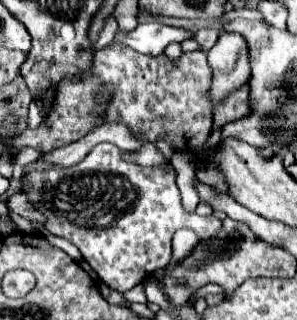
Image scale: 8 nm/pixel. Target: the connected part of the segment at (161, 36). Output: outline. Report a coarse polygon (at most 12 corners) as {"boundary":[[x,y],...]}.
{"boundary":[[151,21],[115,41],[157,57],[191,31]]}

